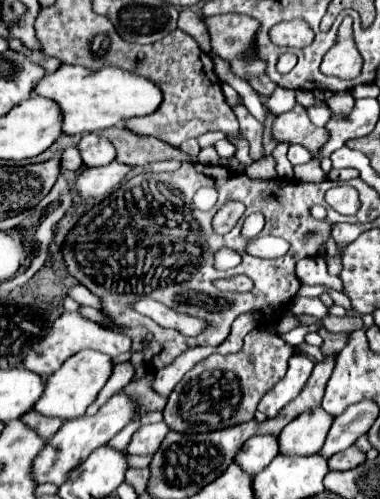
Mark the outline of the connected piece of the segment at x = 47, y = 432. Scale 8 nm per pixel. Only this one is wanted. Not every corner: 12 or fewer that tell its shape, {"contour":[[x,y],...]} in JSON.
{"contour":[[27,412],[23,422],[51,440],[63,426],[61,418]]}

